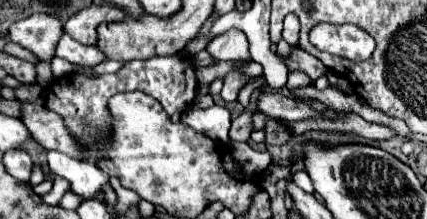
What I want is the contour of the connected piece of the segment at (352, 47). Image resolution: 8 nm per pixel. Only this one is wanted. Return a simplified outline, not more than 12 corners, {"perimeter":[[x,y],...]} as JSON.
{"perimeter":[[321,22],[311,44],[347,60],[369,60],[375,40],[353,24]]}

